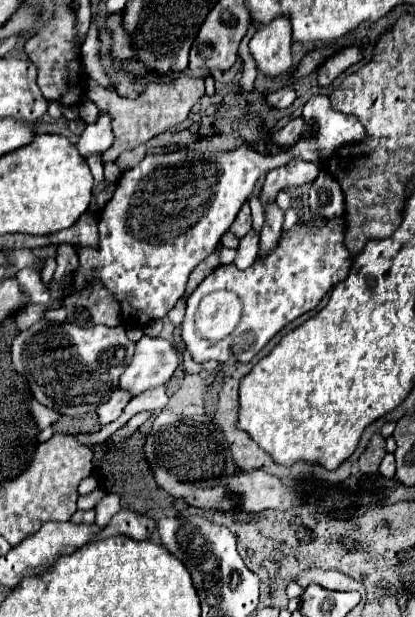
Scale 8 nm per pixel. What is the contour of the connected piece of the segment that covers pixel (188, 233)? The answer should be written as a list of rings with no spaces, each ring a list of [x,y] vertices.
[[[326,95],[310,97],[302,115],[316,119],[318,139],[310,143],[302,141],[290,151],[260,155],[252,145],[214,153],[178,149],[162,155],[146,155],[138,167],[122,173],[114,197],[100,213],[98,245],[76,245],[80,265],[64,283],[64,297],[102,285],[120,303],[126,325],[144,327],[154,319],[166,317],[184,295],[188,275],[214,251],[262,173],[284,165],[290,157],[302,157],[320,165],[338,147],[364,137],[362,123],[356,117],[332,111]]]

